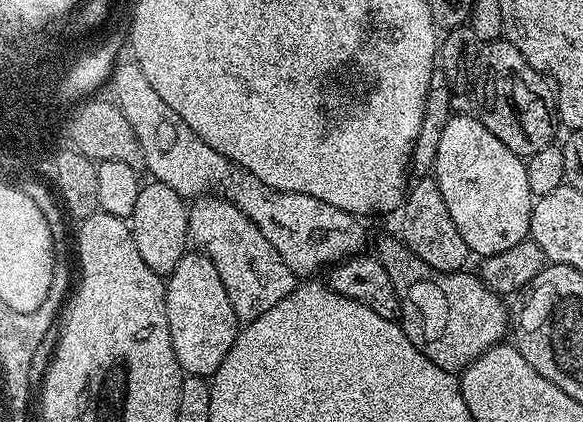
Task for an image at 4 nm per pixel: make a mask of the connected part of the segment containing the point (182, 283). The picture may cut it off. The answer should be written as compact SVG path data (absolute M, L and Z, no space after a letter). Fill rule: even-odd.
M189 251L174 267L172 273L167 274L166 315L170 323L170 339L174 343L174 355L178 359L185 374L194 377L211 378L218 371L218 367L236 342L238 332L238 318L234 307L230 304L230 295L226 295L226 286L222 283L222 275L218 275L218 267L199 251Z

